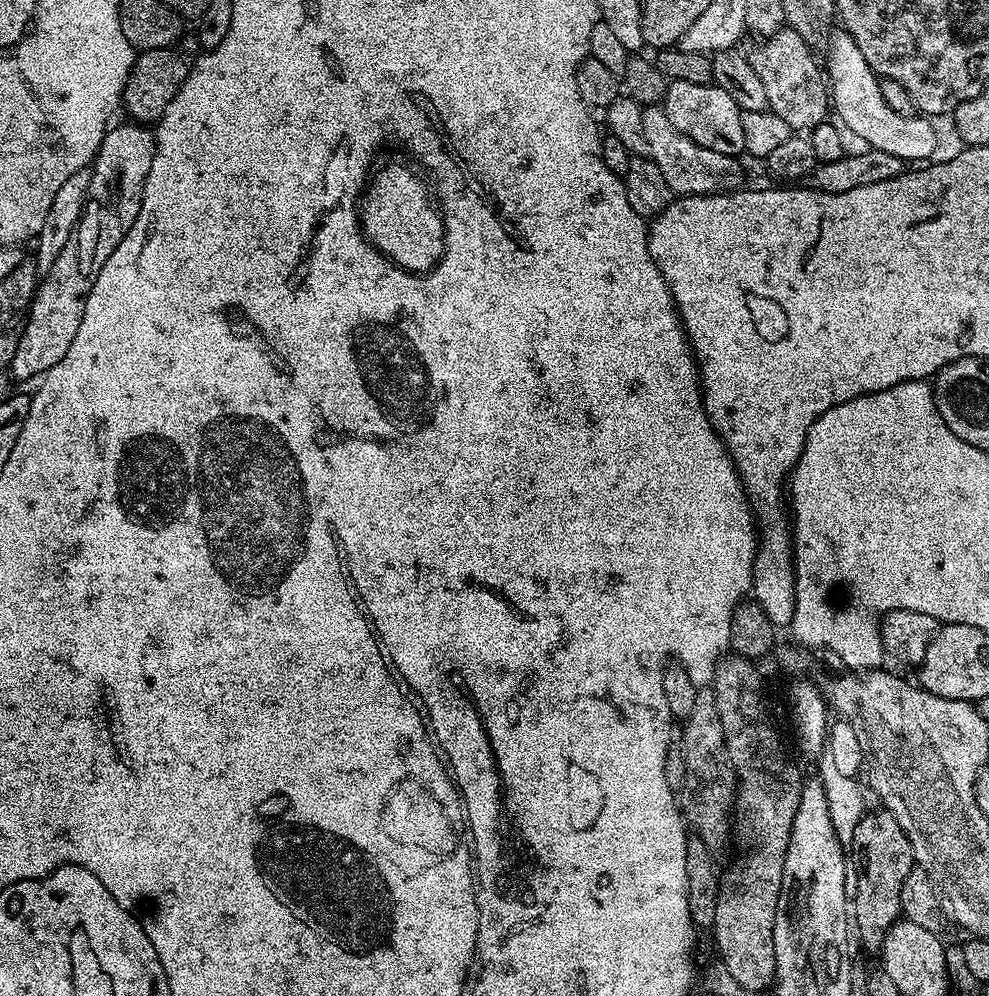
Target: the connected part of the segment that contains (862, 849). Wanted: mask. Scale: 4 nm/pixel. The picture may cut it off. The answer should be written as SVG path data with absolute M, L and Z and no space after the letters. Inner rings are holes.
M886 810L880 812L865 811L864 816L854 826L854 838L850 845L850 856L853 861L857 860L860 865L854 868L854 899L850 904L850 912L854 917L854 932L860 935L860 940L868 948L883 949L886 934L901 919L902 913L902 882L906 882L906 874L914 866L912 859L912 847L910 838L906 838L906 830L898 826L898 818Z

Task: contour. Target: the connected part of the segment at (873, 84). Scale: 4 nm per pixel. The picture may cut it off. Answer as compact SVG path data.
M833 31L827 37L828 64L826 60L826 76L830 81L830 104L834 109L837 121L850 130L855 130L861 138L866 138L868 147L886 150L886 154L894 154L894 158L902 158L906 162L928 162L936 152L936 132L932 129L933 121L920 114L901 116L882 98L880 80L871 66L858 50L858 42L849 32Z

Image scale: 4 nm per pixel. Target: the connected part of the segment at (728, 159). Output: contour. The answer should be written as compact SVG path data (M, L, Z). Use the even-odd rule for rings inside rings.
M645 107L642 114L642 130L646 133L648 159L654 161L658 170L662 170L662 178L666 178L666 186L670 186L670 190L677 197L734 192L745 183L743 182L744 168L739 164L741 161L737 157L718 154L718 150L698 146L698 142L686 138L686 134L682 134L672 125L663 107Z

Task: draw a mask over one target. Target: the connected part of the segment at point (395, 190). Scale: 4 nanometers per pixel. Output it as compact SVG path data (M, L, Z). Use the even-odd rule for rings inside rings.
M388 164L377 172L375 169L363 189L358 215L365 238L386 259L407 272L423 274L429 272L444 253L444 217L434 203L429 181L413 168L404 164Z

